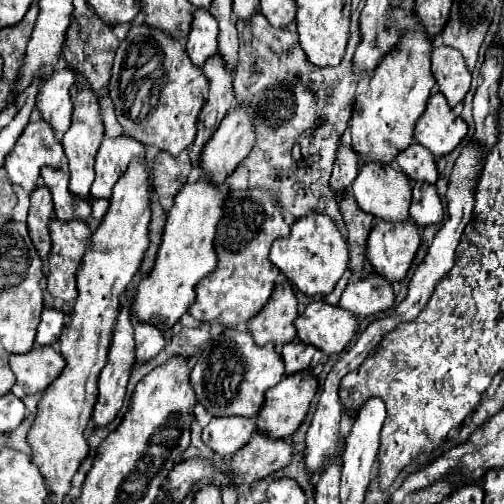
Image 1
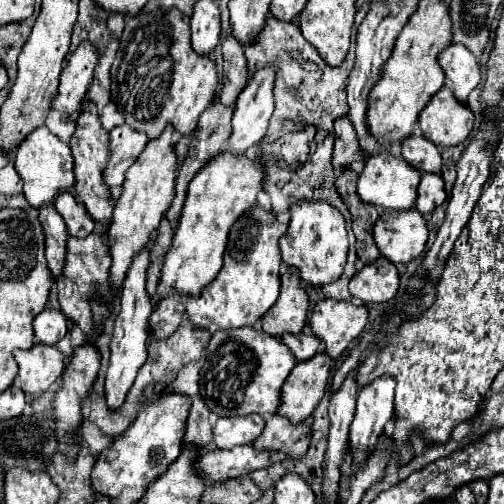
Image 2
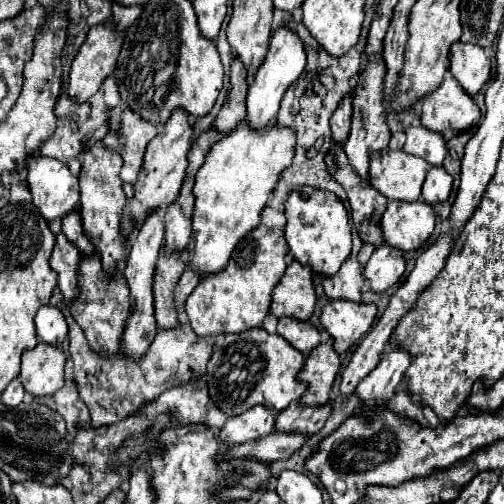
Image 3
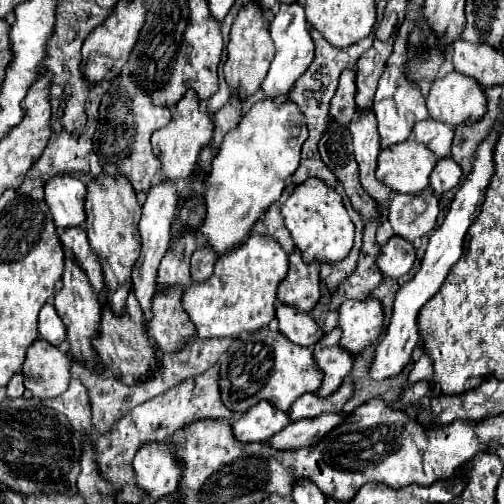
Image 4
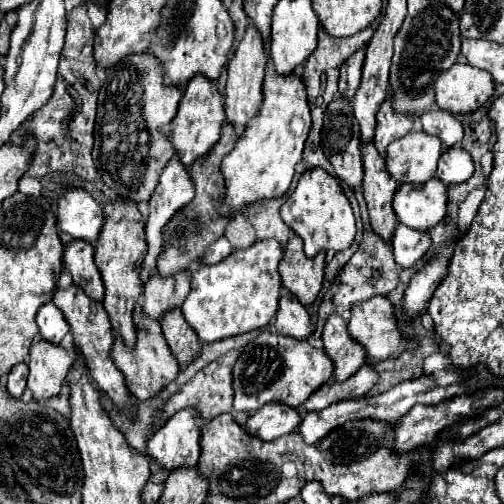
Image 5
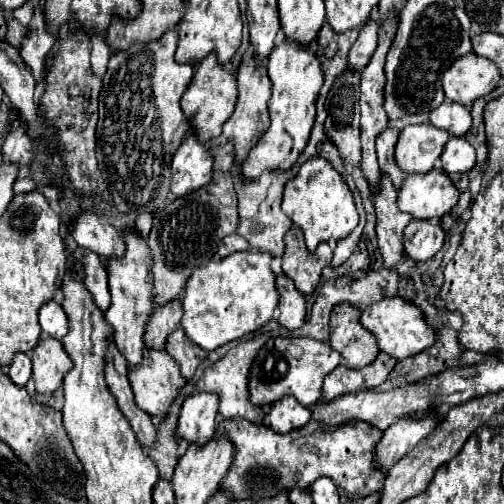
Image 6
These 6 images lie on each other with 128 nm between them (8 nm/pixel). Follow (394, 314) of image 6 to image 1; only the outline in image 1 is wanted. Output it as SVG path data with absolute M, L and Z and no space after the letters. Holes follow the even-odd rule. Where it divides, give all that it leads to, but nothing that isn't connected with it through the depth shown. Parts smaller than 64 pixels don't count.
M312 302L294 320L298 338L304 344L316 346L326 356L340 354L356 334L360 320L350 312L326 302Z

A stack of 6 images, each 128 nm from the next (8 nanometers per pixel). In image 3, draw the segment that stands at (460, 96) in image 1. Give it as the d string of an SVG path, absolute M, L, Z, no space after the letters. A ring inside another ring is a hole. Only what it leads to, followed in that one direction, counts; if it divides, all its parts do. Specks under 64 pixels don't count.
M454 42L450 52L450 72L462 86L468 96L476 96L478 90L490 82L490 58L484 48L476 48L476 44Z

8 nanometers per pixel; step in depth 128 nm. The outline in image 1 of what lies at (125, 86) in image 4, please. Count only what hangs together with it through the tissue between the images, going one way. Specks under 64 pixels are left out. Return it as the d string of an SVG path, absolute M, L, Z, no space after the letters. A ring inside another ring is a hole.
M124 134L118 138L104 138L96 154L95 179L90 186L92 198L109 199L114 185L128 168L132 158L142 158L144 152L146 146L140 146L138 140L130 140Z

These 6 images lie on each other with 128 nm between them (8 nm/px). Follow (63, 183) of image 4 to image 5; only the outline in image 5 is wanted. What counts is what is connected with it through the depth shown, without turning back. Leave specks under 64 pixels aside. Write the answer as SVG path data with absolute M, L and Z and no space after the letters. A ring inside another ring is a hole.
M68 186L58 202L56 202L56 216L58 216L58 228L72 238L86 240L90 244L96 242L96 236L100 234L100 228L104 224L104 214L100 204L94 202L94 198L78 186Z

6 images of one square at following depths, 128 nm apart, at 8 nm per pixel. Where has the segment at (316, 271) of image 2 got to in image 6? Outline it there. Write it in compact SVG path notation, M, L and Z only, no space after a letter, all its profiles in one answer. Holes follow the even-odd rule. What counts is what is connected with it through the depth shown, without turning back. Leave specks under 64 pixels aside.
M308 160L300 166L298 174L286 184L282 210L304 232L310 252L314 252L320 242L344 240L358 226L358 212L352 192L332 164L326 164L326 160Z

